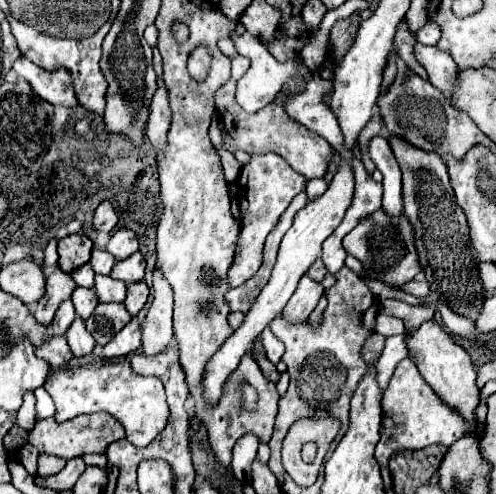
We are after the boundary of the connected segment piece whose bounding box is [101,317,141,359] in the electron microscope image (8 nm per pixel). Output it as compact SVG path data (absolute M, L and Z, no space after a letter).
M133 317L133 321L127 323L125 329L119 331L119 335L103 347L101 359L125 357L125 355L129 355L129 353L135 353L139 347L141 347L141 325L139 325L137 319Z

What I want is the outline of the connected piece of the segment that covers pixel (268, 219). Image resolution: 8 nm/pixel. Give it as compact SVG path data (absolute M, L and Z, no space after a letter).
M251 155L251 161L243 165L237 181L237 201L243 213L243 229L239 235L239 255L229 269L229 285L237 287L257 273L263 263L263 243L269 231L275 229L279 217L285 213L293 197L303 191L305 177L291 167L277 167L277 155Z

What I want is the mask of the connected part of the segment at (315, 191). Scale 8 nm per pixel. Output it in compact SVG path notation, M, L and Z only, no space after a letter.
M321 177L321 179L311 179L309 183L307 183L307 195L309 195L309 199L315 199L317 195L321 195L323 191L327 189L327 181Z

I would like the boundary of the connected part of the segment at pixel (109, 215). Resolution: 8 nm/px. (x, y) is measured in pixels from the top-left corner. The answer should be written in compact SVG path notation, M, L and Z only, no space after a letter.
M103 201L97 209L95 209L95 219L93 219L93 227L99 231L113 231L113 227L117 225L119 217L115 213L115 207L111 201Z

